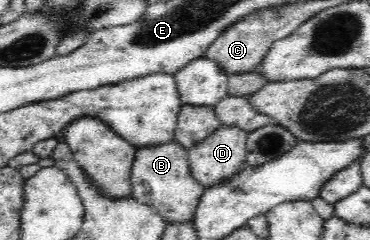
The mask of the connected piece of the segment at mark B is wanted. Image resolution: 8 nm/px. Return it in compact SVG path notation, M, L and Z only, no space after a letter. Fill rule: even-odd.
M174 138L163 145L145 145L135 149L131 167L132 195L137 201L150 205L168 223L194 221L199 197L206 189L193 176L188 160L188 150Z

